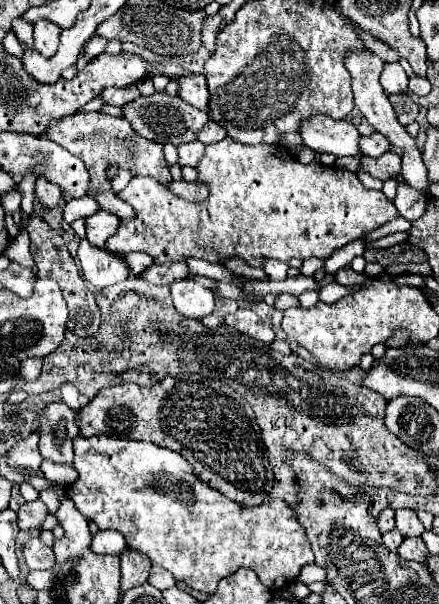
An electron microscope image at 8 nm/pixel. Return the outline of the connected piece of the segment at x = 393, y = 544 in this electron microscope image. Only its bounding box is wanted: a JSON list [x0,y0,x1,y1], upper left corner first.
[383,528,403,552]

